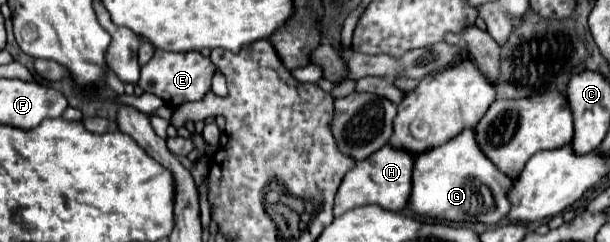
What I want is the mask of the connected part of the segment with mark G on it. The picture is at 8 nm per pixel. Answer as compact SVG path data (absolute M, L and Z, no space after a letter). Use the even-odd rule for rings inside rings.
M468 127L448 143L418 155L410 209L420 217L494 225L510 211L510 189L512 179L498 171L498 167L482 153L476 141L476 131Z

